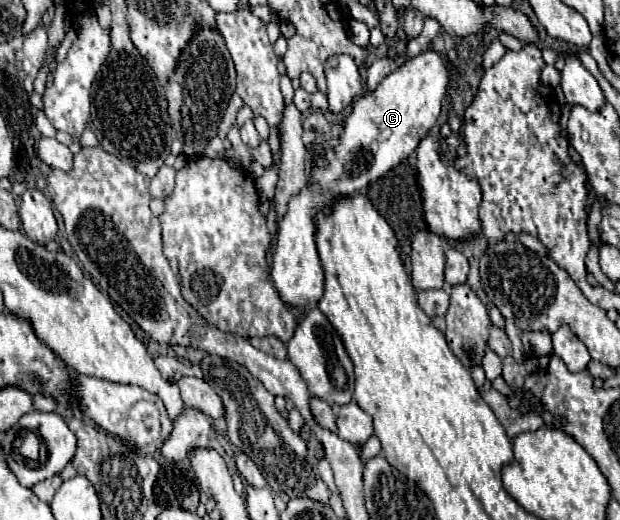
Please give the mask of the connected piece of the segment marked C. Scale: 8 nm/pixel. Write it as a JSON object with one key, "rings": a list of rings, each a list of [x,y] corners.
{"rings":[[[425,50],[391,72],[373,92],[353,102],[353,112],[347,116],[339,138],[329,138],[325,142],[325,158],[331,162],[329,170],[311,170],[307,186],[291,198],[285,218],[279,222],[271,278],[279,298],[287,306],[305,308],[309,302],[319,302],[325,290],[323,268],[315,248],[315,214],[329,214],[337,196],[355,194],[407,158],[437,122],[447,86],[447,62],[439,52]]]}

